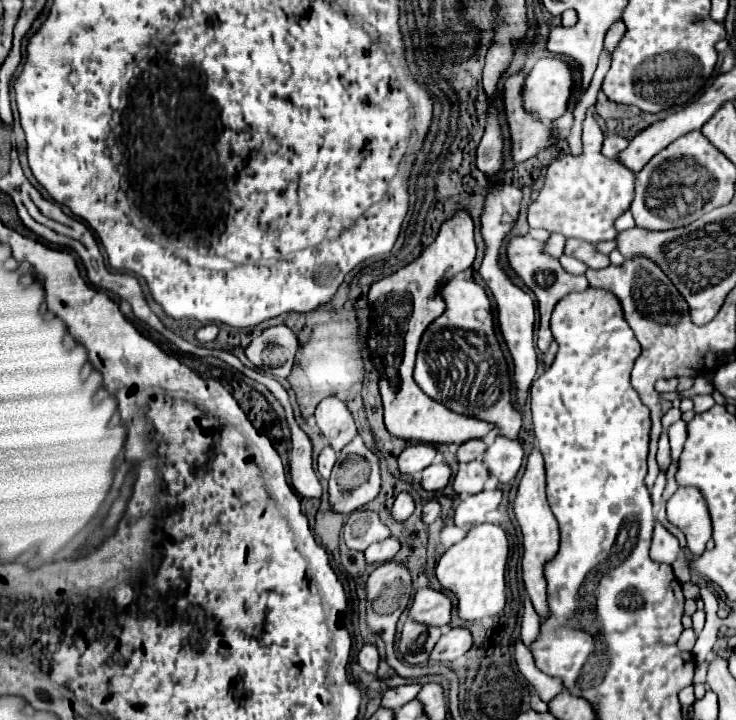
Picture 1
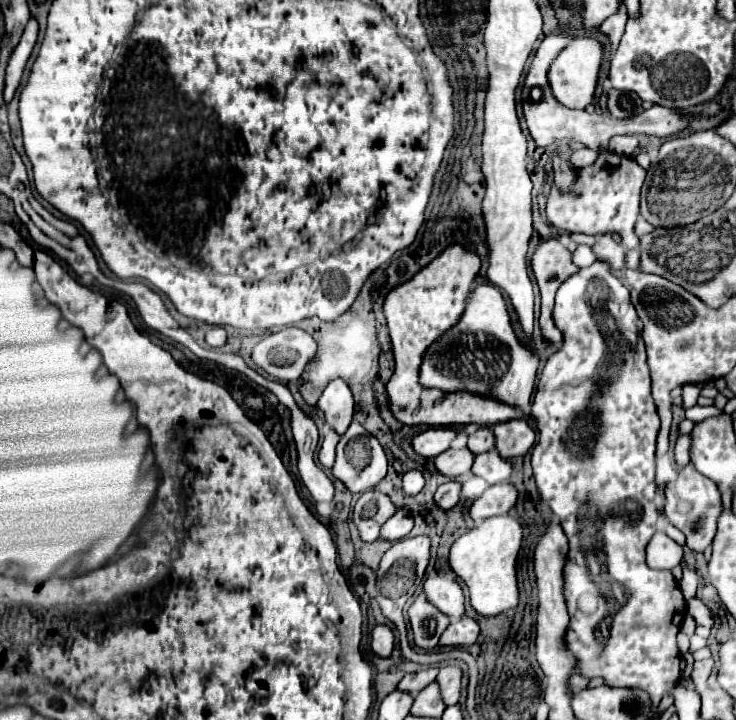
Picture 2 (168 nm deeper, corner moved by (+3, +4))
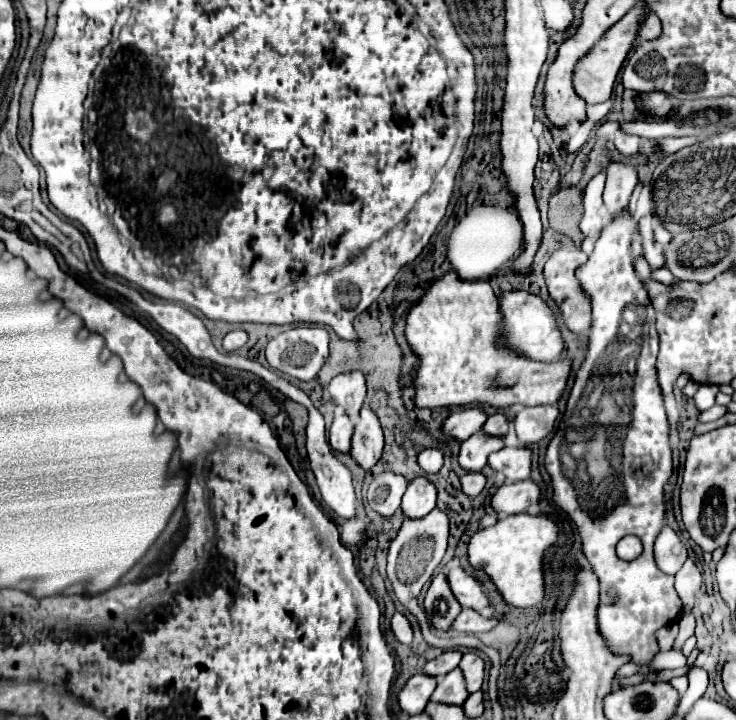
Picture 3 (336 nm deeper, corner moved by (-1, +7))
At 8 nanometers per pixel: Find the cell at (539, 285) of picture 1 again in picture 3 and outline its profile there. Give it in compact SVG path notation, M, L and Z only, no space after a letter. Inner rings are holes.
M556 249L544 267L548 293L554 291L554 303L562 311L568 331L582 335L590 327L590 300L580 293L574 269L582 265L588 255L582 249Z

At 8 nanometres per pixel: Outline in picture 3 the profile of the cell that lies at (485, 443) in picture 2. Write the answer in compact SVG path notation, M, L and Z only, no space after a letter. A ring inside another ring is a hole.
M494 413L488 417L488 421L482 427L482 433L488 433L490 437L506 437L508 433L508 421L502 413Z

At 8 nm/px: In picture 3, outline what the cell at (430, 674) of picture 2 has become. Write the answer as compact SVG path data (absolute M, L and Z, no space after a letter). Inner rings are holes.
M446 651L446 653L442 653L438 659L428 661L428 663L424 665L422 673L428 673L428 677L440 679L440 677L444 677L446 673L450 673L452 669L456 669L458 663L460 663L460 659L462 659L462 653L460 653L460 651Z

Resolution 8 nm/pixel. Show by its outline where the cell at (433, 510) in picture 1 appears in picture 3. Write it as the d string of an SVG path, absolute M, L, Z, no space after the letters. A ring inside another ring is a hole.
M466 473L464 477L460 477L460 487L462 493L466 493L468 497L476 497L486 485L486 477L482 473Z

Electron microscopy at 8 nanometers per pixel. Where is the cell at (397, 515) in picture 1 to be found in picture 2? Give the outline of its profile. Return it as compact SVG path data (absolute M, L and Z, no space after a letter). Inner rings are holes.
M408 470L404 474L404 492L410 496L416 496L424 488L424 472L422 470Z

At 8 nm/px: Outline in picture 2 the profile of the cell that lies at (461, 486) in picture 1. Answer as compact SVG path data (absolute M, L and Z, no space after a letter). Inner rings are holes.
M490 450L484 454L478 454L472 466L472 472L476 476L482 476L486 482L490 484L498 484L498 482L510 482L510 474L512 474L512 464L508 460L504 460L498 450Z

